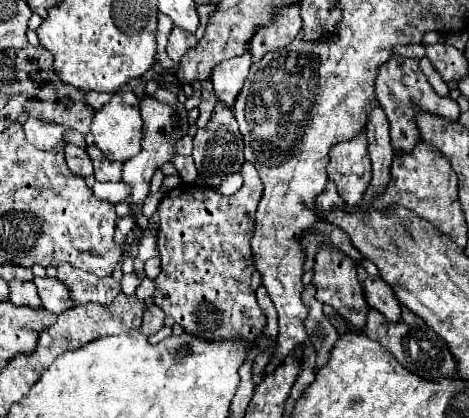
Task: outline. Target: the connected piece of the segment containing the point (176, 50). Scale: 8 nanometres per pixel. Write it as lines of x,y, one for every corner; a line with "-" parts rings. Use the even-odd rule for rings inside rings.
172,28
170,36
168,36
168,46
166,46
166,54
168,58
174,62
174,66
178,66
178,60
190,50
194,48
194,44
198,44
198,40
194,38
194,34
184,32
180,28

